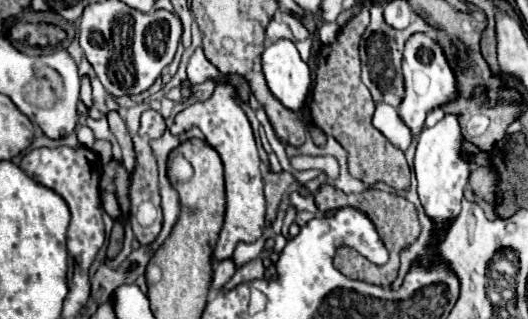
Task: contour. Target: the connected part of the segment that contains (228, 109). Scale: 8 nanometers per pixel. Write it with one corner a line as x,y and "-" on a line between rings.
218,83
212,97
200,103
192,103
176,115
172,125
172,135
182,135
190,127
200,127
208,143
220,155
226,175
226,219
214,249
214,261
222,261
232,257
238,241
256,241
260,239
265,226
266,199
260,171
260,157
256,149
256,141
252,135
250,121
242,111
236,99
236,87
230,83

